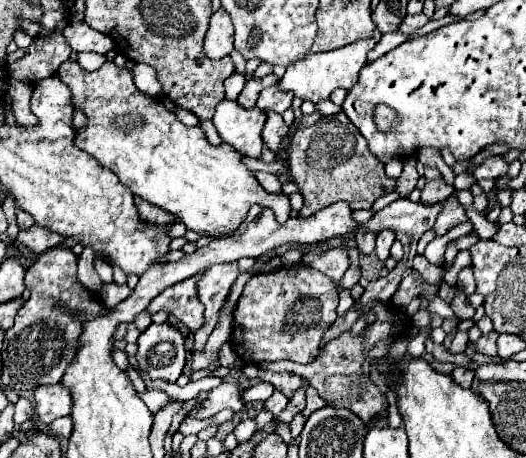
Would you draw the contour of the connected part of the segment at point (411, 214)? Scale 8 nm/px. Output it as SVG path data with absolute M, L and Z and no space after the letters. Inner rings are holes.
M398 199L398 201L390 203L388 207L380 209L378 213L374 213L374 217L368 219L366 223L356 225L354 231L344 233L342 239L354 239L354 233L358 233L358 229L366 229L372 233L392 229L398 235L398 241L402 241L402 245L404 245L404 263L406 263L416 255L416 249L410 247L412 239L416 245L416 241L422 237L422 233L434 227L434 221L436 221L436 215L440 213L440 209L442 209L442 203L422 205L422 203L412 203L408 199Z

